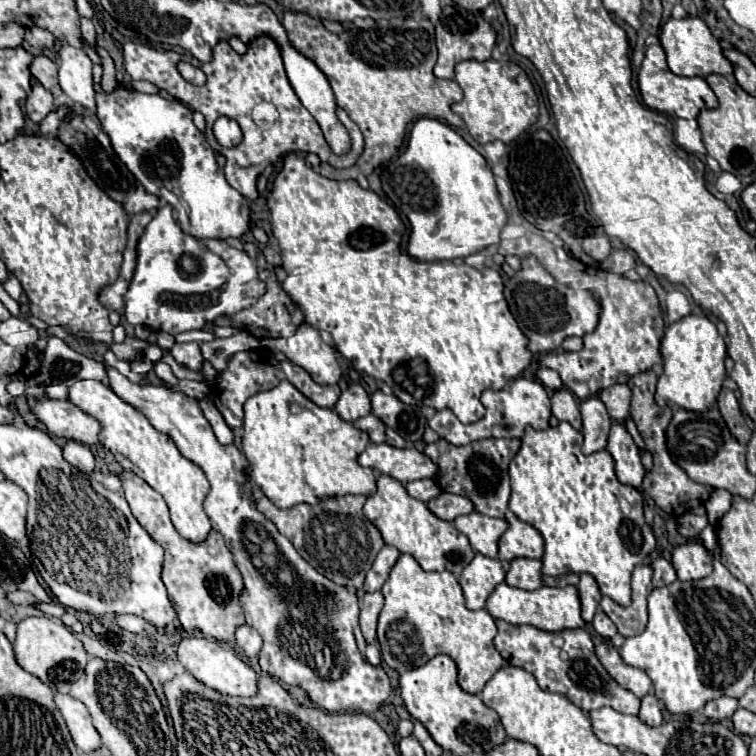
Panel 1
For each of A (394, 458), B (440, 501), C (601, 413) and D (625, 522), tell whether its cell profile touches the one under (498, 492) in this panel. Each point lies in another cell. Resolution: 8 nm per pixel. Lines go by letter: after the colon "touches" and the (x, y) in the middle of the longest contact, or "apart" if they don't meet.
A: touches (433, 461)
B: touches (461, 495)
C: apart
D: touches (508, 474)

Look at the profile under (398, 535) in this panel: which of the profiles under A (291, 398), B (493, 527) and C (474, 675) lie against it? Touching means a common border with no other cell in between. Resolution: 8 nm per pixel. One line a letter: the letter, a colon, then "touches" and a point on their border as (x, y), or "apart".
A: touches (375, 486)
B: touches (465, 535)
C: touches (426, 569)

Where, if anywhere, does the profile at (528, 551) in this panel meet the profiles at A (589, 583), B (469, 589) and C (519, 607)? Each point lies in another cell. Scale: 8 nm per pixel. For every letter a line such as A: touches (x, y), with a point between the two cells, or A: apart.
A: apart
B: touches (503, 560)
C: apart

